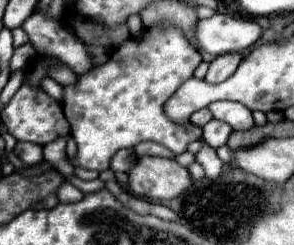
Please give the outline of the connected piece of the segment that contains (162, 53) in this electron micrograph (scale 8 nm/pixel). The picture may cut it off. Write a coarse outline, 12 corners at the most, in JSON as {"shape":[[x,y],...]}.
{"shape":[[147,29],[65,87],[75,167],[119,149],[175,155],[201,129],[163,105],[201,63],[181,29]]}

